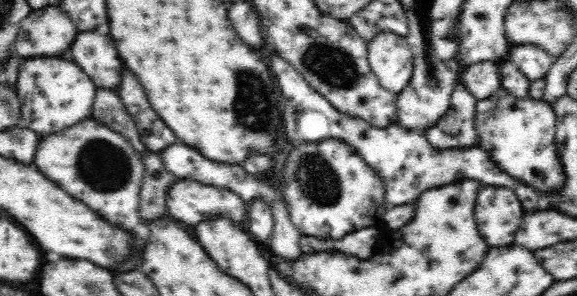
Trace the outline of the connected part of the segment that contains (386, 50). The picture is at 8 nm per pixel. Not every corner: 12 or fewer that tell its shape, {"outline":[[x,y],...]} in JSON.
{"outline":[[383,32],[367,44],[380,85],[403,92],[413,72],[406,37]]}

